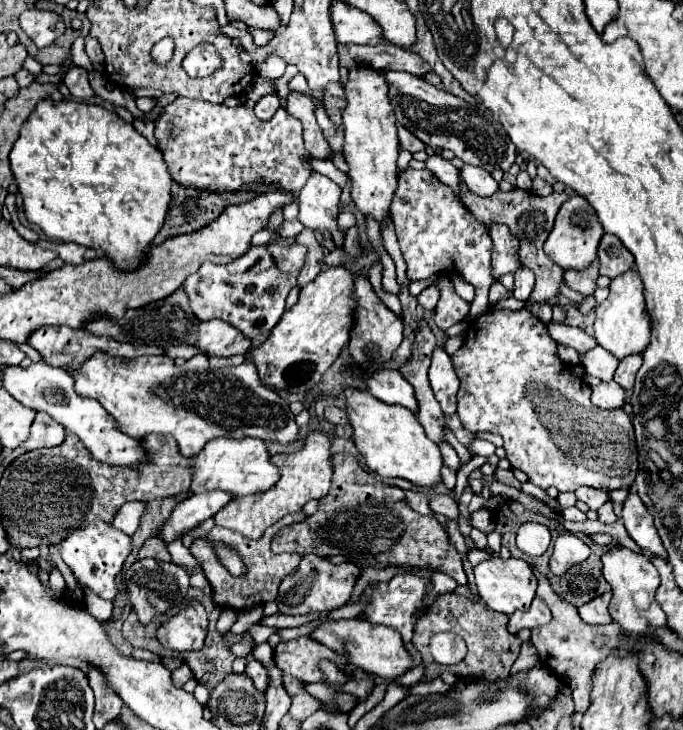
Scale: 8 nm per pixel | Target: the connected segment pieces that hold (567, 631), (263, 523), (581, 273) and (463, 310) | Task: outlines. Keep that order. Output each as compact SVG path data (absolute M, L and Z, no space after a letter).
M532 566L536 578L538 578L538 590L536 596L540 596L546 606L552 612L552 620L544 626L532 628L532 638L530 642L536 646L538 656L540 656L540 664L548 666L566 686L570 686L572 690L572 698L574 698L574 708L576 712L584 714L584 710L590 704L590 690L592 690L592 674L594 668L600 660L604 660L618 644L618 632L620 626L592 626L582 622L582 618L578 616L578 610L564 602L562 598L558 598L552 590L552 586L548 584L548 580L540 574L540 570L536 566Z
M314 428L306 436L304 446L300 450L296 450L292 454L276 454L272 458L272 462L276 466L284 466L280 480L270 490L266 490L264 494L256 494L256 498L236 498L230 504L226 504L214 516L216 524L226 526L230 530L236 530L236 532L244 534L246 538L260 538L268 526L272 526L274 522L278 522L286 514L300 512L306 502L320 500L322 496L326 496L328 488L330 488L330 480L332 480L330 446L332 446L330 434L322 428Z
M594 260L586 270L566 270L564 282L568 288L580 292L582 296L590 296L596 290L598 278L598 260Z
M440 278L436 284L440 286L440 300L434 308L434 322L440 330L446 330L452 324L458 324L464 316L468 316L470 304L456 294L450 278Z

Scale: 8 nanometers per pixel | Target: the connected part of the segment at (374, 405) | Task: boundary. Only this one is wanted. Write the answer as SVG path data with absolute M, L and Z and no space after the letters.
M352 388L344 392L344 402L354 428L354 444L364 454L372 472L386 478L410 480L416 488L434 488L442 482L440 448L424 434L424 428L412 412L408 412L404 406L384 404L370 392Z

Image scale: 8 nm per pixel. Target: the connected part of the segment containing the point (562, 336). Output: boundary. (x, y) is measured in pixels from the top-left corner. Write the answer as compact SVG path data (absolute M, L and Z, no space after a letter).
M548 322L546 326L548 326L548 332L554 336L554 340L558 344L566 344L566 346L574 348L578 354L584 354L584 352L588 352L596 346L596 340L580 328L562 326L562 324L554 324L554 322Z

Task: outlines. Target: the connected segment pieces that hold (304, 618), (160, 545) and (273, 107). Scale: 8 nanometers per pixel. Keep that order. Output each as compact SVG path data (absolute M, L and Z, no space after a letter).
M276 613L272 616L263 617L260 621L262 625L277 628L293 628L307 624L319 618L319 613L310 613L306 615L290 616L282 613Z
M152 538L152 540L148 540L148 542L142 546L138 558L146 558L146 556L154 556L156 560L164 560L164 562L168 560L168 562L172 562L172 558L170 558L170 554L168 554L168 550L166 550L166 544L164 544L160 538Z
M266 94L266 96L262 96L262 98L256 102L254 112L256 112L256 116L258 116L260 120L268 120L268 118L272 118L272 114L274 114L278 108L280 108L278 96L276 96L276 94Z

